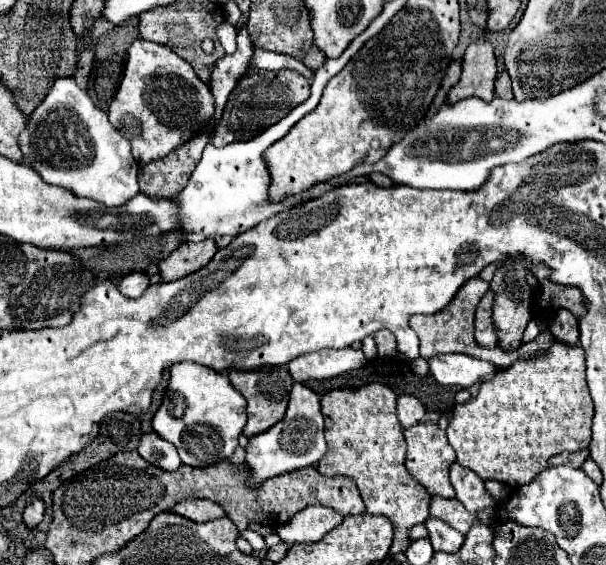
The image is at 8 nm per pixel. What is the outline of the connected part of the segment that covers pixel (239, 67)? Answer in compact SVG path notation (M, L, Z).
M246 26L238 32L238 50L232 54L232 56L222 56L214 70L210 72L210 92L214 94L214 124L220 122L222 118L222 110L224 110L224 104L230 96L230 92L234 90L236 82L240 80L240 76L248 70L248 64L250 64L250 58L252 58L254 50L252 50L252 44L250 44L250 36L246 32Z

